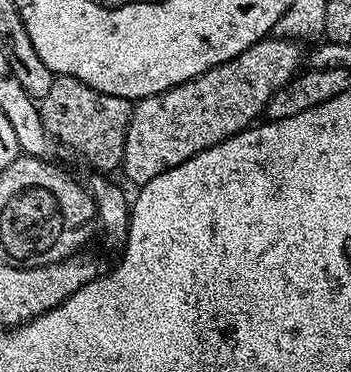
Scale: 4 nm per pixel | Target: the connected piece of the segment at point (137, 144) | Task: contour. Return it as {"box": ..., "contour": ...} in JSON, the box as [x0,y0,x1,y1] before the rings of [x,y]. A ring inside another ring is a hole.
{"box":[122,39,302,186],"contour":[[[265,39],[242,51],[234,59],[207,69],[201,77],[195,77],[161,93],[139,98],[133,104],[132,118],[126,131],[122,173],[133,181],[133,186],[145,185],[150,183],[150,179],[162,175],[168,169],[186,163],[186,159],[196,153],[206,151],[218,142],[225,141],[227,137],[233,137],[243,129],[249,128],[259,118],[256,116],[259,113],[261,116],[267,110],[268,100],[274,95],[274,91],[297,76],[296,63],[299,59],[301,62],[302,53],[300,55],[296,49],[297,46],[288,41]]]}

